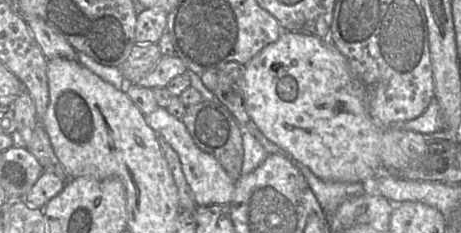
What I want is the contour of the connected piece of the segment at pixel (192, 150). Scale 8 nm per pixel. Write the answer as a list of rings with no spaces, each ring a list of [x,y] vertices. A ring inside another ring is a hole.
[[[158,108],[145,116],[147,125],[153,129],[159,140],[164,140],[177,154],[182,173],[197,206],[230,204],[235,191],[235,180],[210,154],[202,151],[193,141],[181,119],[172,116],[166,108]]]

